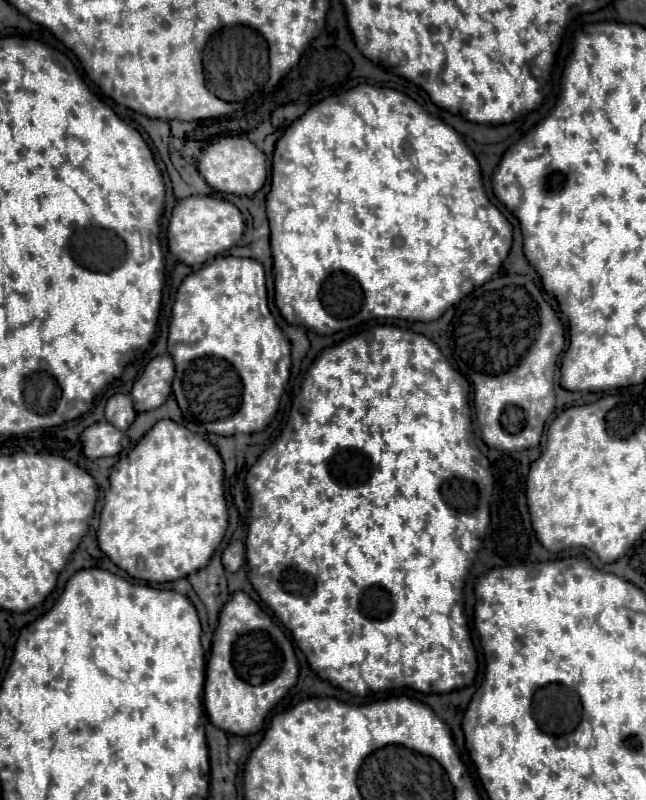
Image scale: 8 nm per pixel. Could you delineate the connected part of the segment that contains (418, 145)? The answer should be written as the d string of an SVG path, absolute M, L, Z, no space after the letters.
M357 85L341 97L329 97L317 107L311 107L299 117L277 141L273 155L271 191L267 195L267 217L271 225L271 253L275 271L275 305L279 313L291 325L313 329L321 335L333 335L337 331L361 325L371 319L407 319L407 321L435 321L449 307L471 291L487 283L501 267L511 249L511 225L501 211L487 199L481 183L481 169L471 149L461 135L437 117L431 117L419 103L407 95L373 85Z

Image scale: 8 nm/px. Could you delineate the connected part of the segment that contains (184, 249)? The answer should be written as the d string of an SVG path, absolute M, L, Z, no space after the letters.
M187 197L177 201L167 227L169 251L185 265L197 267L217 255L229 251L243 235L243 215L241 211L225 199L219 197Z

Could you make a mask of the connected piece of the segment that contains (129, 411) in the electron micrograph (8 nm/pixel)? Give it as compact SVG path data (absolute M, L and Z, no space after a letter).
M113 395L109 401L107 401L107 407L105 407L105 419L109 423L113 423L113 427L121 429L121 431L127 431L131 427L131 423L135 421L137 413L133 409L133 403L129 399L129 395Z

